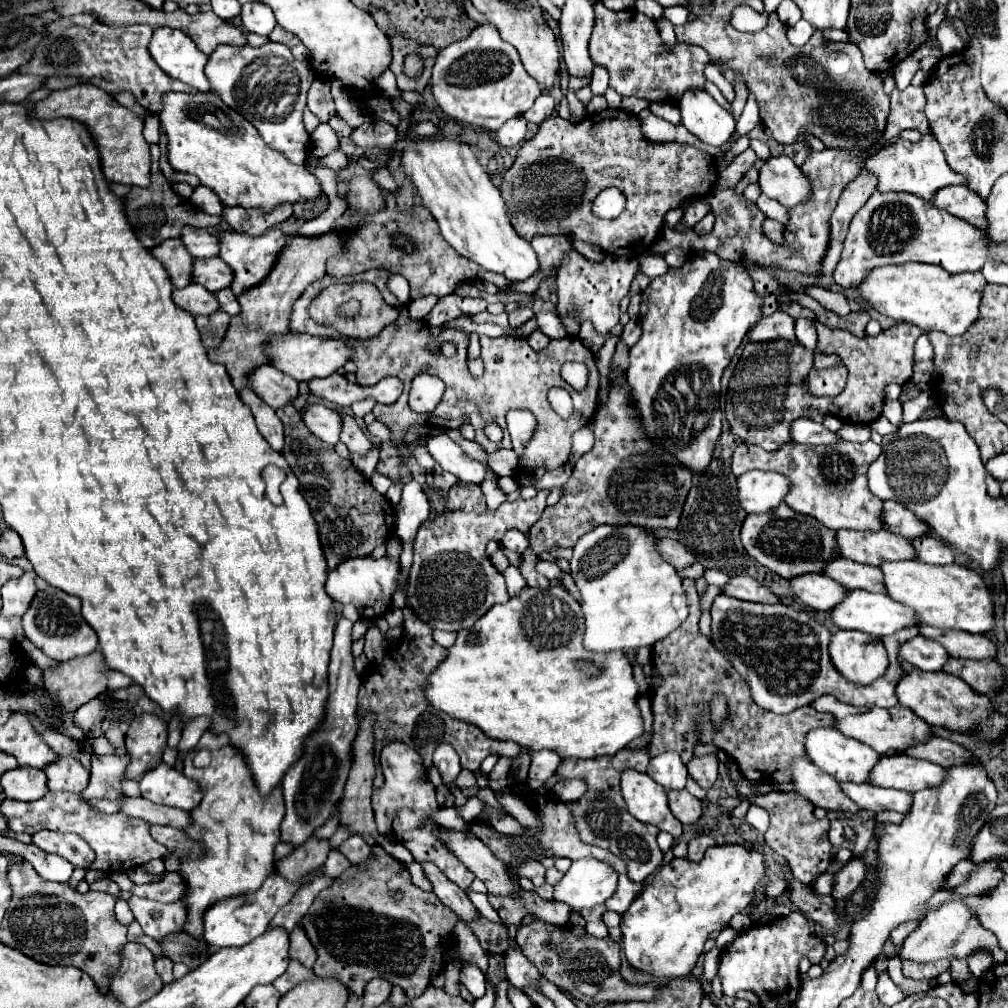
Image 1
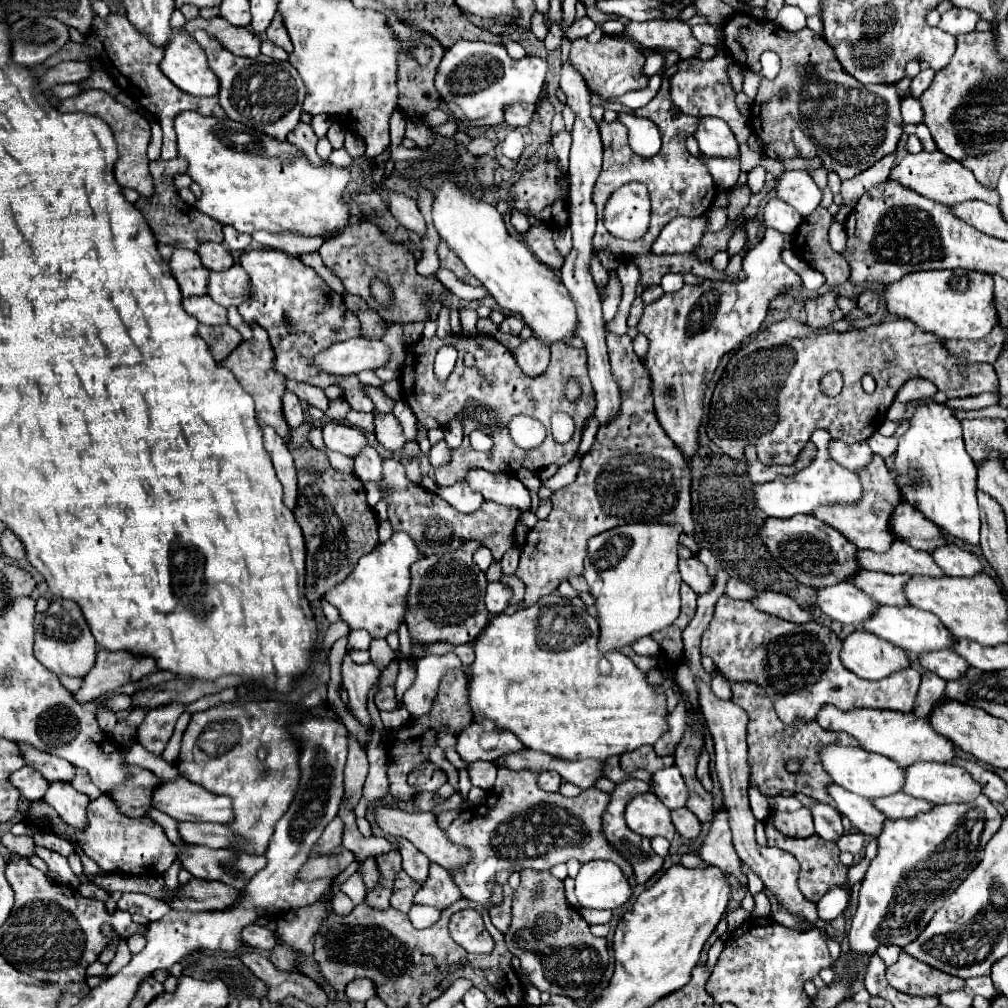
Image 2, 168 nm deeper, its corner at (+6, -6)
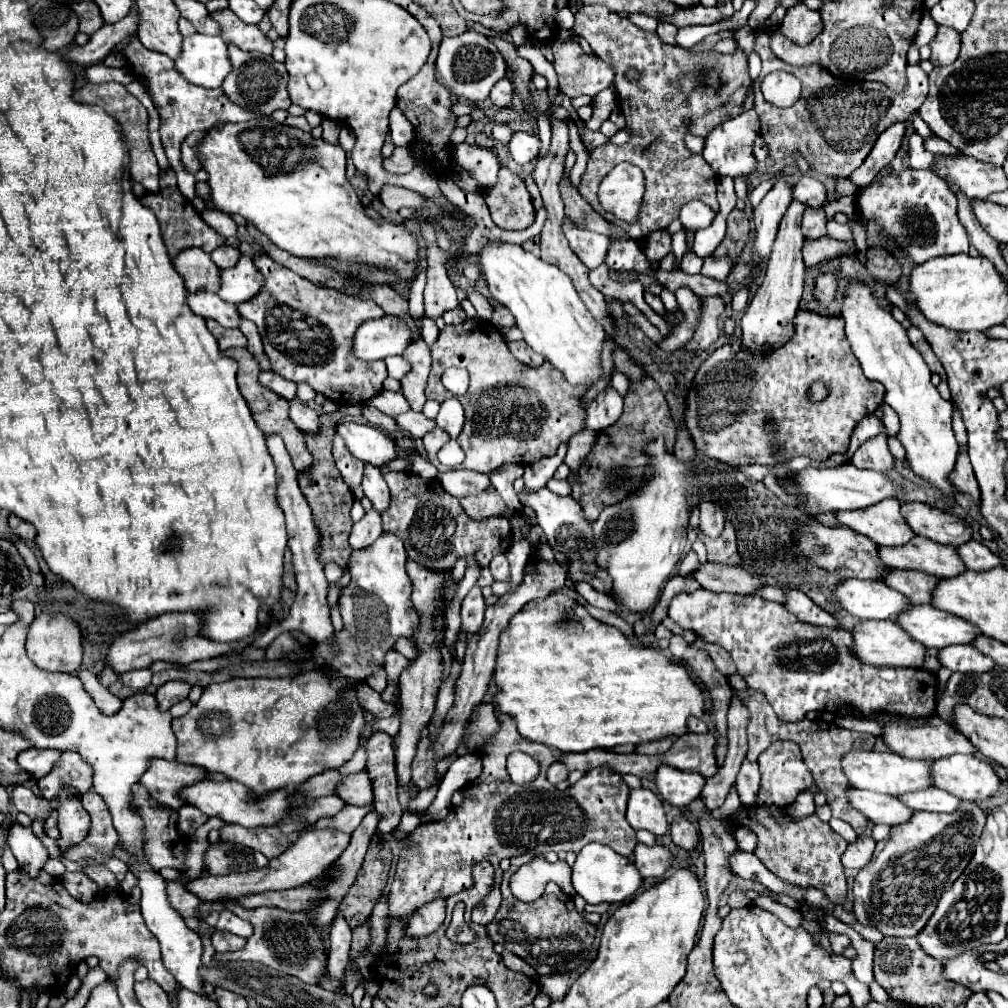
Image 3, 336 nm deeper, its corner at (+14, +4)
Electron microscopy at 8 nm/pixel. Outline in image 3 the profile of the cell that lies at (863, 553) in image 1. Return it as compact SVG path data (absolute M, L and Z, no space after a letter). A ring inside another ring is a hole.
M914 536L906 546L882 546L878 556L888 568L920 570L936 578L950 578L966 570L954 546L942 546L924 536Z

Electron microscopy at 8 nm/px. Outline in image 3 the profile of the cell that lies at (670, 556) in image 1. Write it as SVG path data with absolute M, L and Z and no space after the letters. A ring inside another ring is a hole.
M714 562L700 564L690 578L694 578L702 588L714 592L734 592L734 594L752 594L760 582L752 578L740 566L722 566Z

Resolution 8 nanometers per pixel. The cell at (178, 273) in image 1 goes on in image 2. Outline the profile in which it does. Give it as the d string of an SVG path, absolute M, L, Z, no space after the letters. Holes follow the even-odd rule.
M176 248L170 260L170 270L180 284L184 298L206 296L206 284L208 284L210 270L204 268L198 252Z

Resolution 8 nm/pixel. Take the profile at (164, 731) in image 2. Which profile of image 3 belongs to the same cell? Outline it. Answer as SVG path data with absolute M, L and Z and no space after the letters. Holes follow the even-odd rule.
M172 680L172 682L166 682L164 686L160 686L160 688L158 688L158 692L156 692L158 710L166 712L172 704L176 704L176 702L184 700L184 698L188 696L190 688L192 688L190 684L180 682L180 680Z

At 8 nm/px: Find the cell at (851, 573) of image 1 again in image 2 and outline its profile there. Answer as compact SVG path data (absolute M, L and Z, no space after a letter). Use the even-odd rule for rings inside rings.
M860 570L856 576L850 578L852 584L856 584L858 588L862 588L868 596L874 596L874 600L878 600L880 604L888 604L888 606L908 606L908 598L904 594L904 586L910 580L908 574L882 574L882 572L868 572L868 570Z

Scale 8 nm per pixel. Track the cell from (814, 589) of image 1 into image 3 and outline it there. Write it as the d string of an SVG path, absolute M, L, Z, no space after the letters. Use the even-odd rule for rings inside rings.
M842 580L834 590L840 606L860 620L896 618L910 602L880 580Z

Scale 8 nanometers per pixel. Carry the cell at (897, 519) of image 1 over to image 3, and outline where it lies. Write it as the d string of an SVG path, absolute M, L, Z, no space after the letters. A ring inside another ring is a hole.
M904 502L902 516L914 534L930 538L938 544L958 546L972 538L972 528L962 518L922 502Z

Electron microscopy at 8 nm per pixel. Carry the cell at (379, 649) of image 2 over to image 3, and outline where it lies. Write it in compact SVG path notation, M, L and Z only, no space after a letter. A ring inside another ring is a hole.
M376 668L374 674L366 680L366 684L370 688L374 688L376 692L382 692L386 688L386 672L384 672L384 668Z

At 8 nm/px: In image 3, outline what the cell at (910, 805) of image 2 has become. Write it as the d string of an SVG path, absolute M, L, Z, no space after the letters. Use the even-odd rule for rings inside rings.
M926 788L916 792L906 792L898 796L902 804L910 806L912 810L926 810L926 812L954 812L960 804L960 800L952 794L946 794L938 788Z

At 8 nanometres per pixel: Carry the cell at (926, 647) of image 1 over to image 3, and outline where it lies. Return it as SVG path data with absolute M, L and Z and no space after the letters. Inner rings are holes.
M970 644L966 646L946 646L946 650L938 650L940 666L950 668L952 672L986 672L994 666L994 660L980 654Z

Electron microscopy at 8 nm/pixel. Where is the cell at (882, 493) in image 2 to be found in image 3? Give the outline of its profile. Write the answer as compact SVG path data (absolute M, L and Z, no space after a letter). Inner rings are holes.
M886 498L862 510L838 510L836 520L868 536L878 546L902 546L914 538L914 532L900 516L896 498Z

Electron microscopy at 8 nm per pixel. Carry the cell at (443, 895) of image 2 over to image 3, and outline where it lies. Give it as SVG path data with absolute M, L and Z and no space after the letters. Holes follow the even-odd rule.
M438 898L434 902L428 902L426 906L420 906L414 914L408 918L408 936L426 936L444 922L444 898Z

